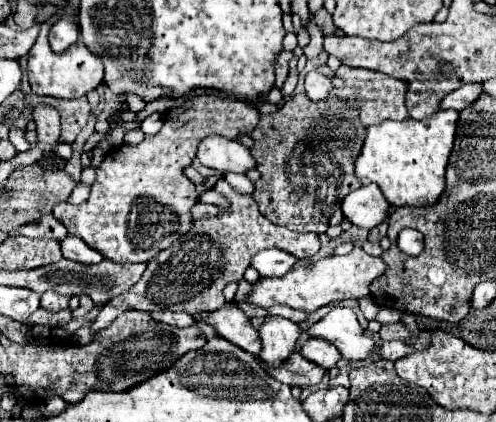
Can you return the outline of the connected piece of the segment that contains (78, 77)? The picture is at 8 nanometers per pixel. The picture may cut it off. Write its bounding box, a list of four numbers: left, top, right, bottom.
[27,24,103,100]

